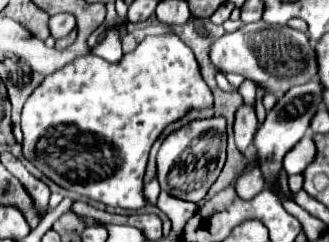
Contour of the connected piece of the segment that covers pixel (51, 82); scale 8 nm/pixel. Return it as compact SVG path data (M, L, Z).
M174 33L146 37L136 51L124 55L116 65L96 55L88 55L72 61L62 71L48 75L28 97L22 109L22 151L24 157L56 185L102 201L110 207L136 211L146 205L144 171L152 143L158 139L164 127L180 119L186 111L206 107L212 107L212 93L200 75L190 47Z

